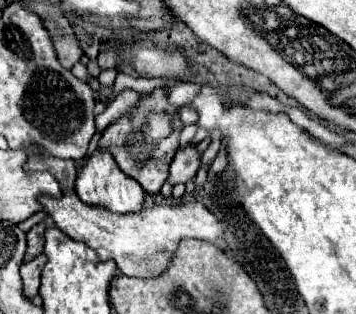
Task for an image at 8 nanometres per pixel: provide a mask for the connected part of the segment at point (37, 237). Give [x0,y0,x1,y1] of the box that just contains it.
[25,222,49,262]

